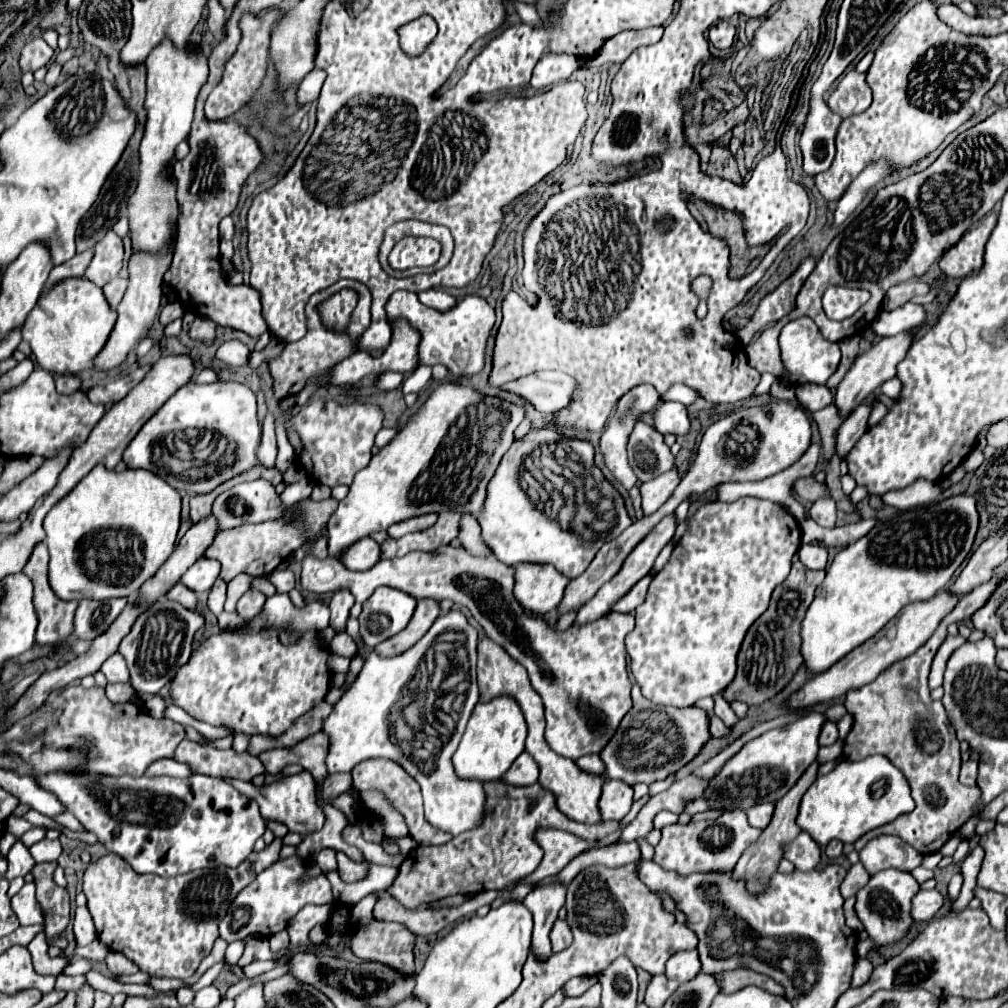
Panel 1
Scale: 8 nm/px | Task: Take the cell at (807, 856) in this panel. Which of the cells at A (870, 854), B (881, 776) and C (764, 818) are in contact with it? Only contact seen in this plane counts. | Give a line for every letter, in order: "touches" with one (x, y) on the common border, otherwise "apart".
A: apart
B: touches (812, 838)
C: apart

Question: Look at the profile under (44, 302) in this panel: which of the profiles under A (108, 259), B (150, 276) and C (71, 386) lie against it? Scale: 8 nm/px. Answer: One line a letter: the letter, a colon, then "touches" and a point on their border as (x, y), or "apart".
A: touches (92, 281)
B: touches (105, 341)
C: touches (68, 373)

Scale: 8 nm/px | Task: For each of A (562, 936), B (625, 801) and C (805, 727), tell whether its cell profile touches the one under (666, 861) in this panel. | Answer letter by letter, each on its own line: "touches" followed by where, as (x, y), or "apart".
A: apart
B: apart
C: touches (733, 809)

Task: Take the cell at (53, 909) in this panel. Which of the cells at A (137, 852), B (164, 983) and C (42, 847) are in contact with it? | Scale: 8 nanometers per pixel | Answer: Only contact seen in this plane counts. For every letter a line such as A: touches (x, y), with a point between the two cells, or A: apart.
A: apart
B: apart
C: touches (46, 861)

